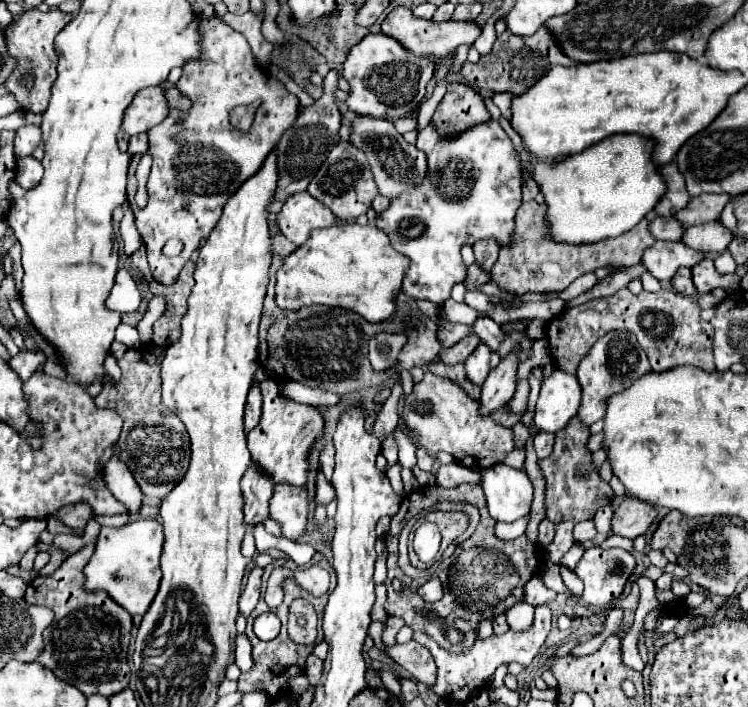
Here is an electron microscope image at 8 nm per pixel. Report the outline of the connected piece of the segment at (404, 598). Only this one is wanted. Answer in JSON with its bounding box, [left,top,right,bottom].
[384,562,452,651]

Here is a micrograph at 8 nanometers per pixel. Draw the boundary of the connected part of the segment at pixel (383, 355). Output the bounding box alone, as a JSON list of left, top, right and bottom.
[368,333,408,371]

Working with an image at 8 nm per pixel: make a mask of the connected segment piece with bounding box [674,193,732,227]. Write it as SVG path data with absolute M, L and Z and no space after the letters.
M704 193L700 197L692 197L690 203L686 205L686 209L682 209L680 213L676 213L674 217L686 225L702 225L702 223L710 223L710 221L718 221L722 215L724 205L730 201L732 197L726 193L714 195L714 193Z

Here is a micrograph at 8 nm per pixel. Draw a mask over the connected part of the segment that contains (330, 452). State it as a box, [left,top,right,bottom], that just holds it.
[320,443,335,479]

